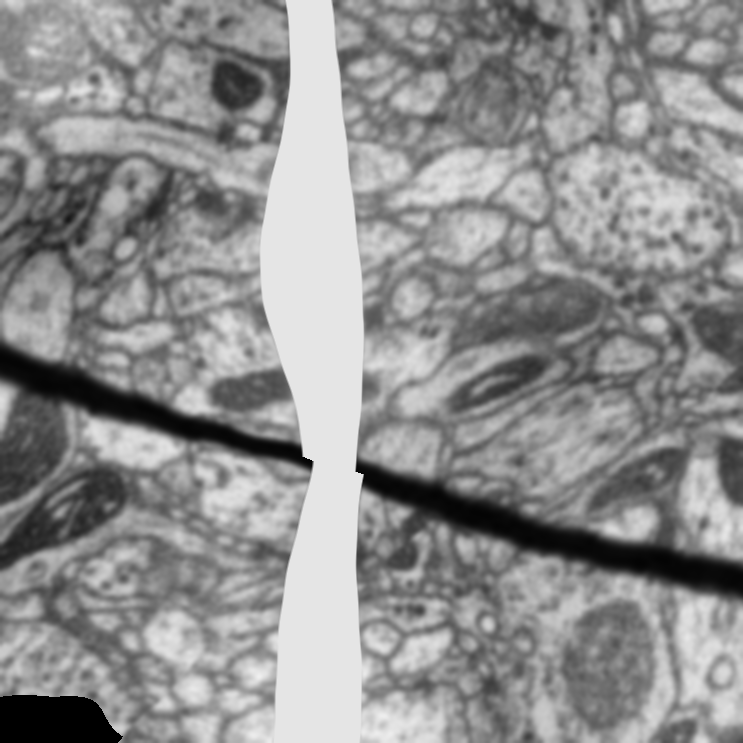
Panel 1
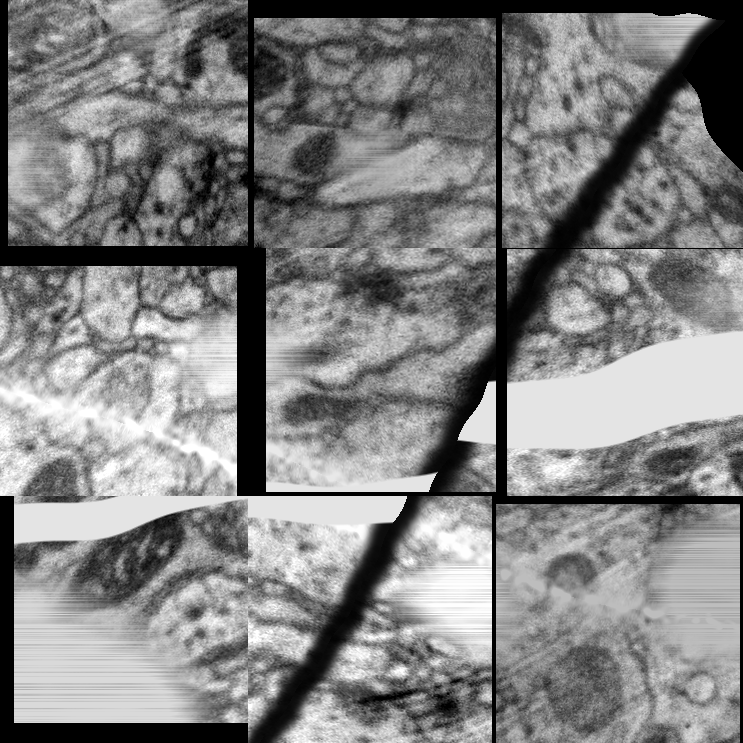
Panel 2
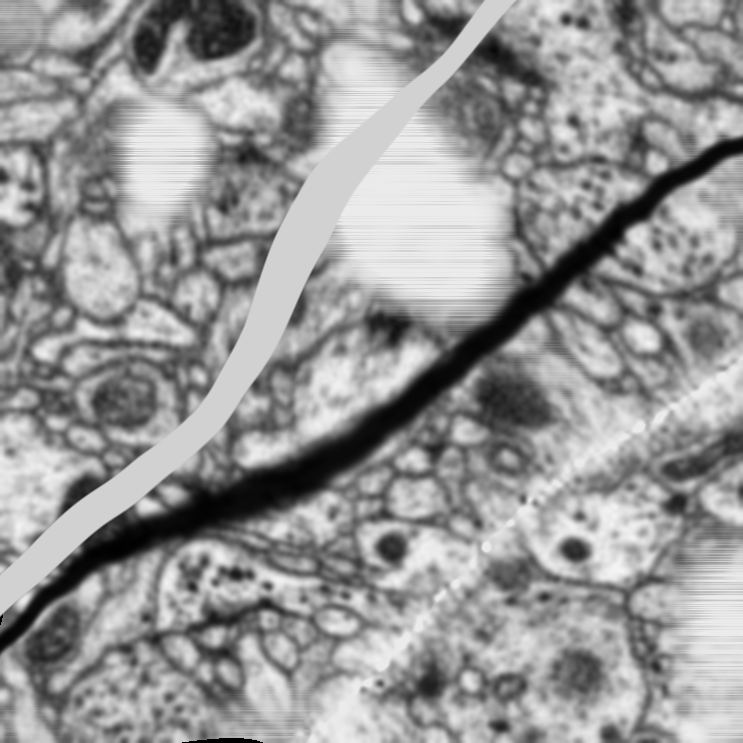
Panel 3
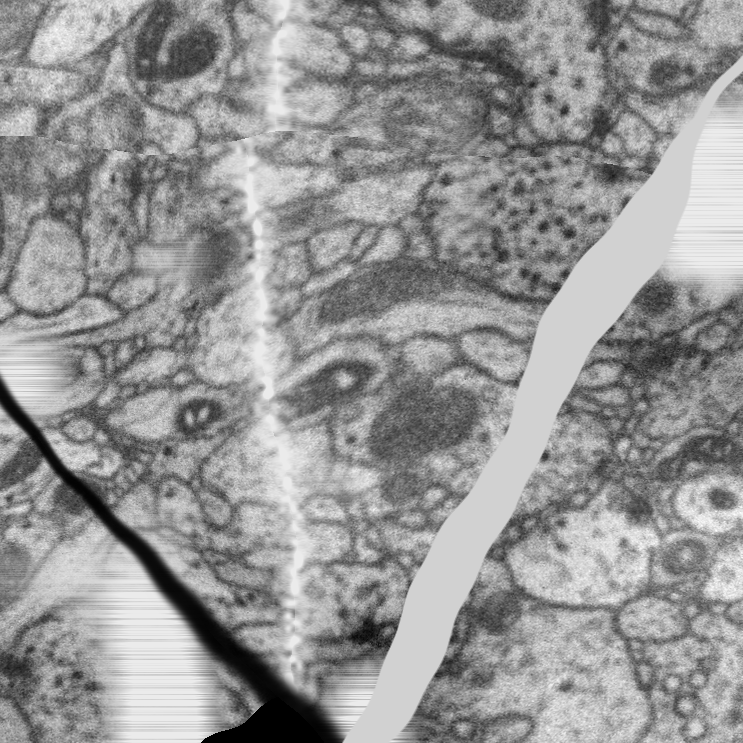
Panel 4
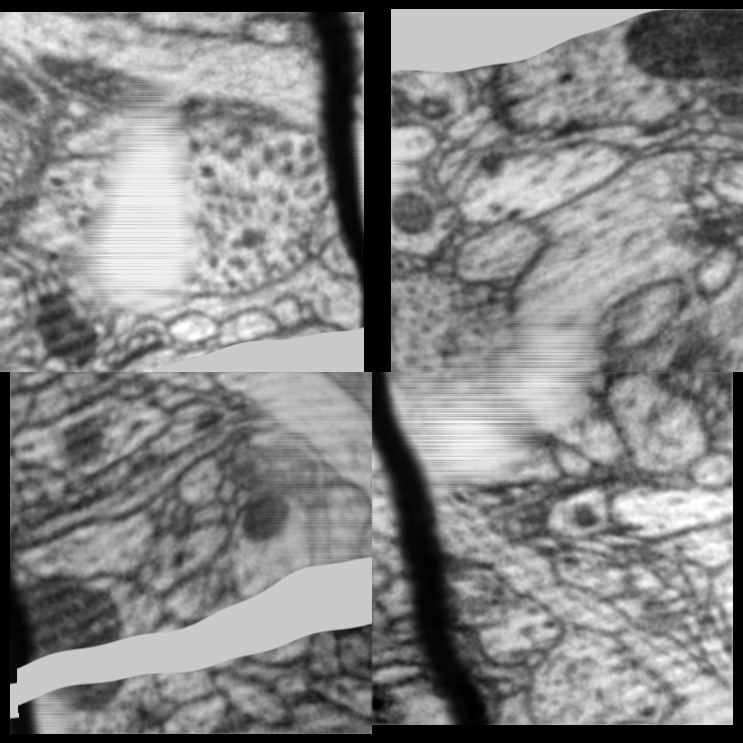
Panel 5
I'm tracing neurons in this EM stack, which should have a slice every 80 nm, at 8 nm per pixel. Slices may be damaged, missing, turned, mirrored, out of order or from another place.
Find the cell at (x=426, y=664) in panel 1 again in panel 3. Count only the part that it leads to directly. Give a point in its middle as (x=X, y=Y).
(x=375, y=647)

